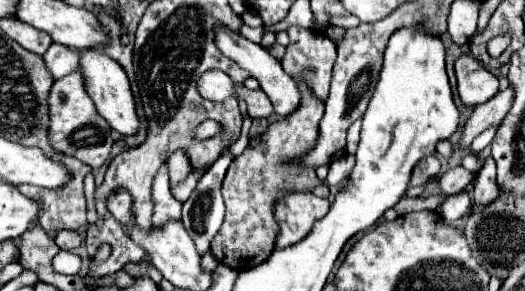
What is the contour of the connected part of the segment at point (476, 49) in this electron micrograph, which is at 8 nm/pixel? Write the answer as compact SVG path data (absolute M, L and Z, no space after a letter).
M486 30L480 34L480 36L474 36L472 40L470 40L470 52L482 62L482 64L486 64L486 66L492 66L492 68L500 68L500 66L504 66L506 62L508 62L508 54L502 54L500 58L492 58L488 52L486 52L486 44L488 44L488 40L492 40L494 36L486 36Z

